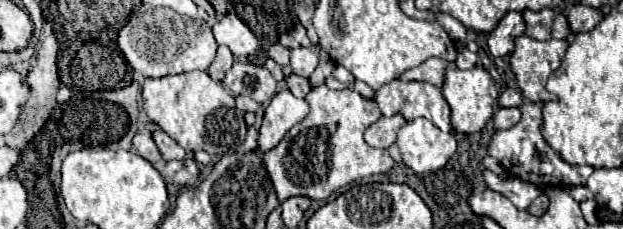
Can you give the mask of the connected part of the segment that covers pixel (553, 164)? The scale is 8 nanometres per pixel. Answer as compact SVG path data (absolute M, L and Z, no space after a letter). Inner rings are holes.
M524 100L522 106L522 120L508 128L508 130L494 130L494 134L490 136L490 142L488 142L488 156L496 158L502 168L516 176L516 178L522 178L526 182L532 182L540 188L546 188L546 186L576 186L576 184L586 184L588 176L594 172L592 166L570 166L566 162L562 162L562 158L546 144L544 136L542 136L542 108L540 104L534 104L530 100Z

